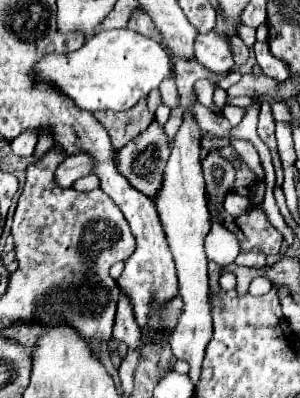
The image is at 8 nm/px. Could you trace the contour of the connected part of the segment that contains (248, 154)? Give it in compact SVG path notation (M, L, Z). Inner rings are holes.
M234 138L234 140L232 140L232 146L234 146L234 150L242 156L242 160L244 160L252 170L256 170L256 174L258 174L258 176L262 176L260 156L258 156L256 148L254 148L248 140L240 140L240 138Z

